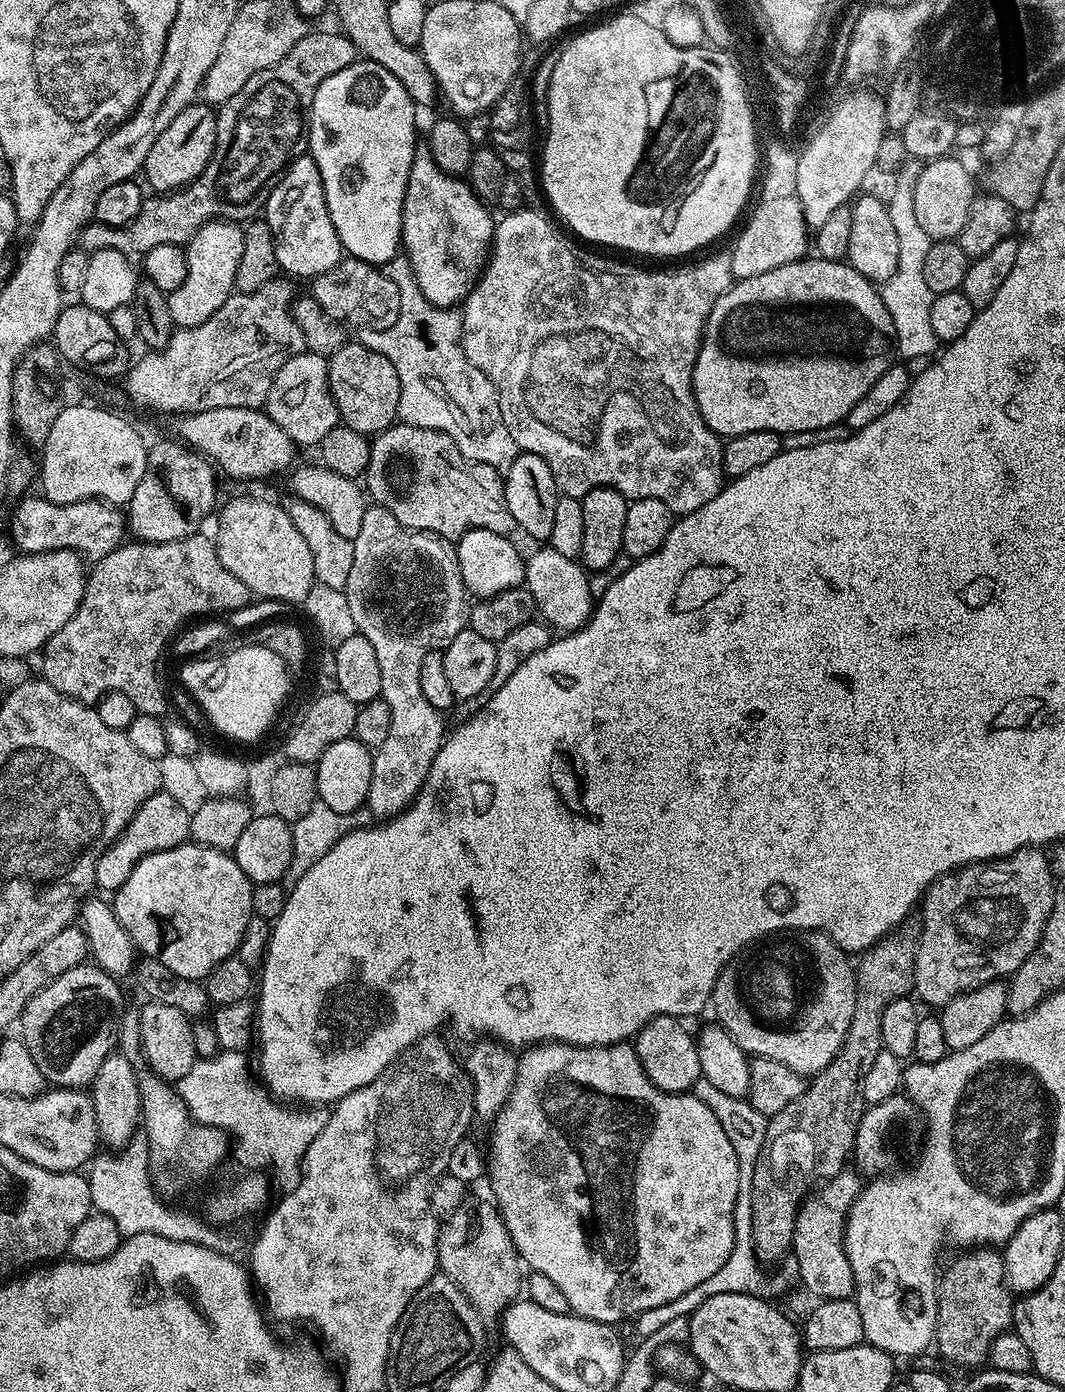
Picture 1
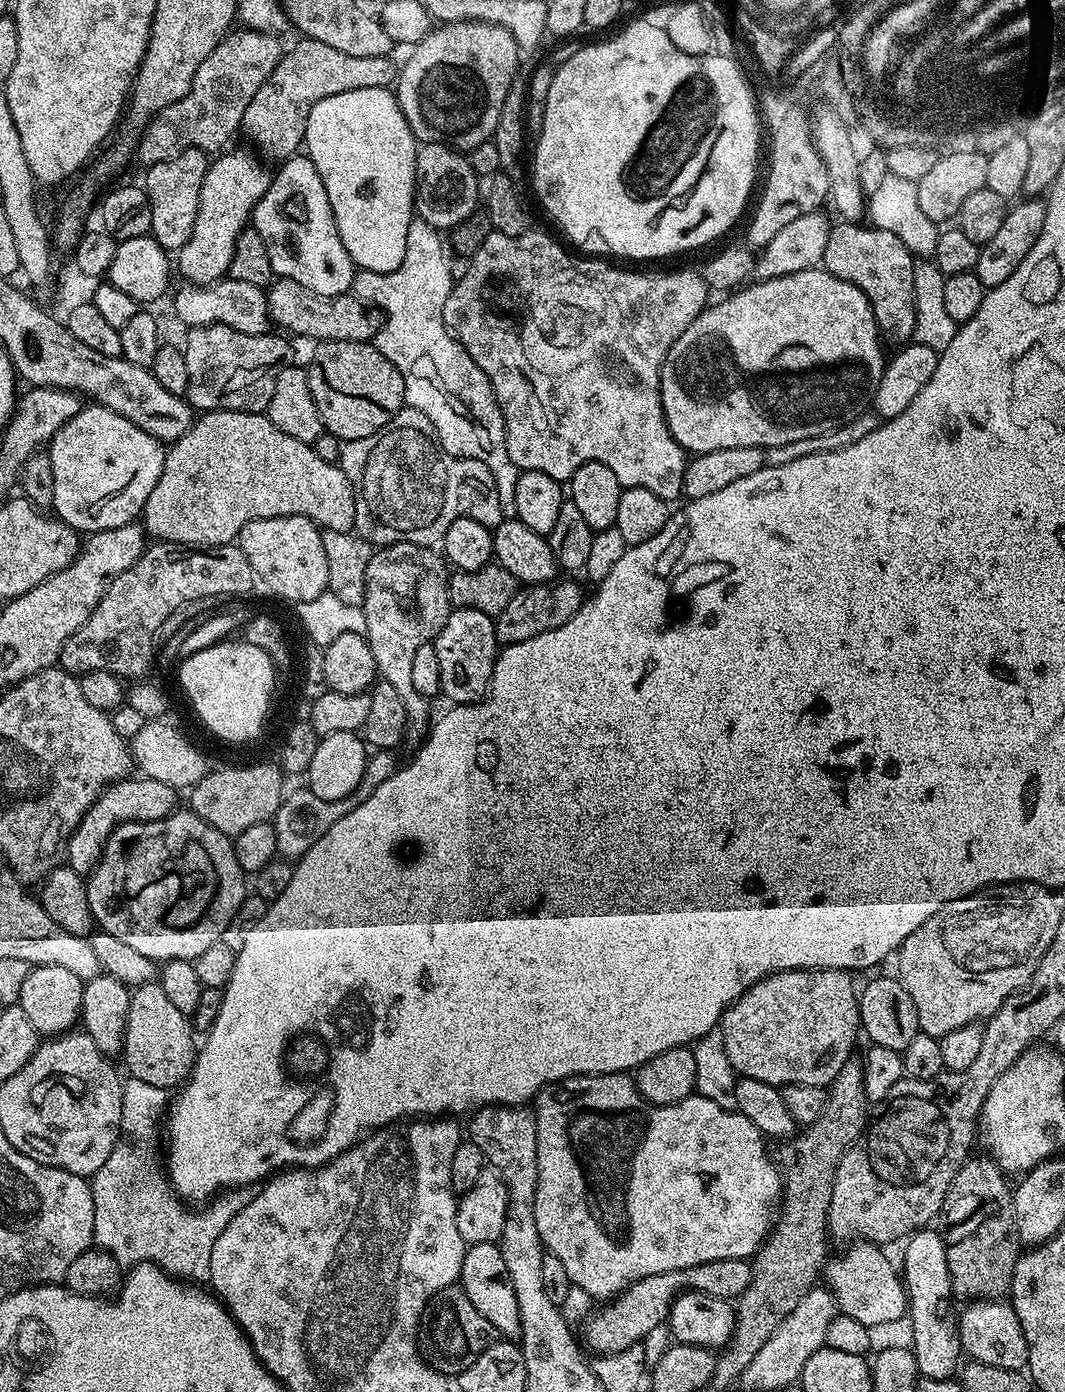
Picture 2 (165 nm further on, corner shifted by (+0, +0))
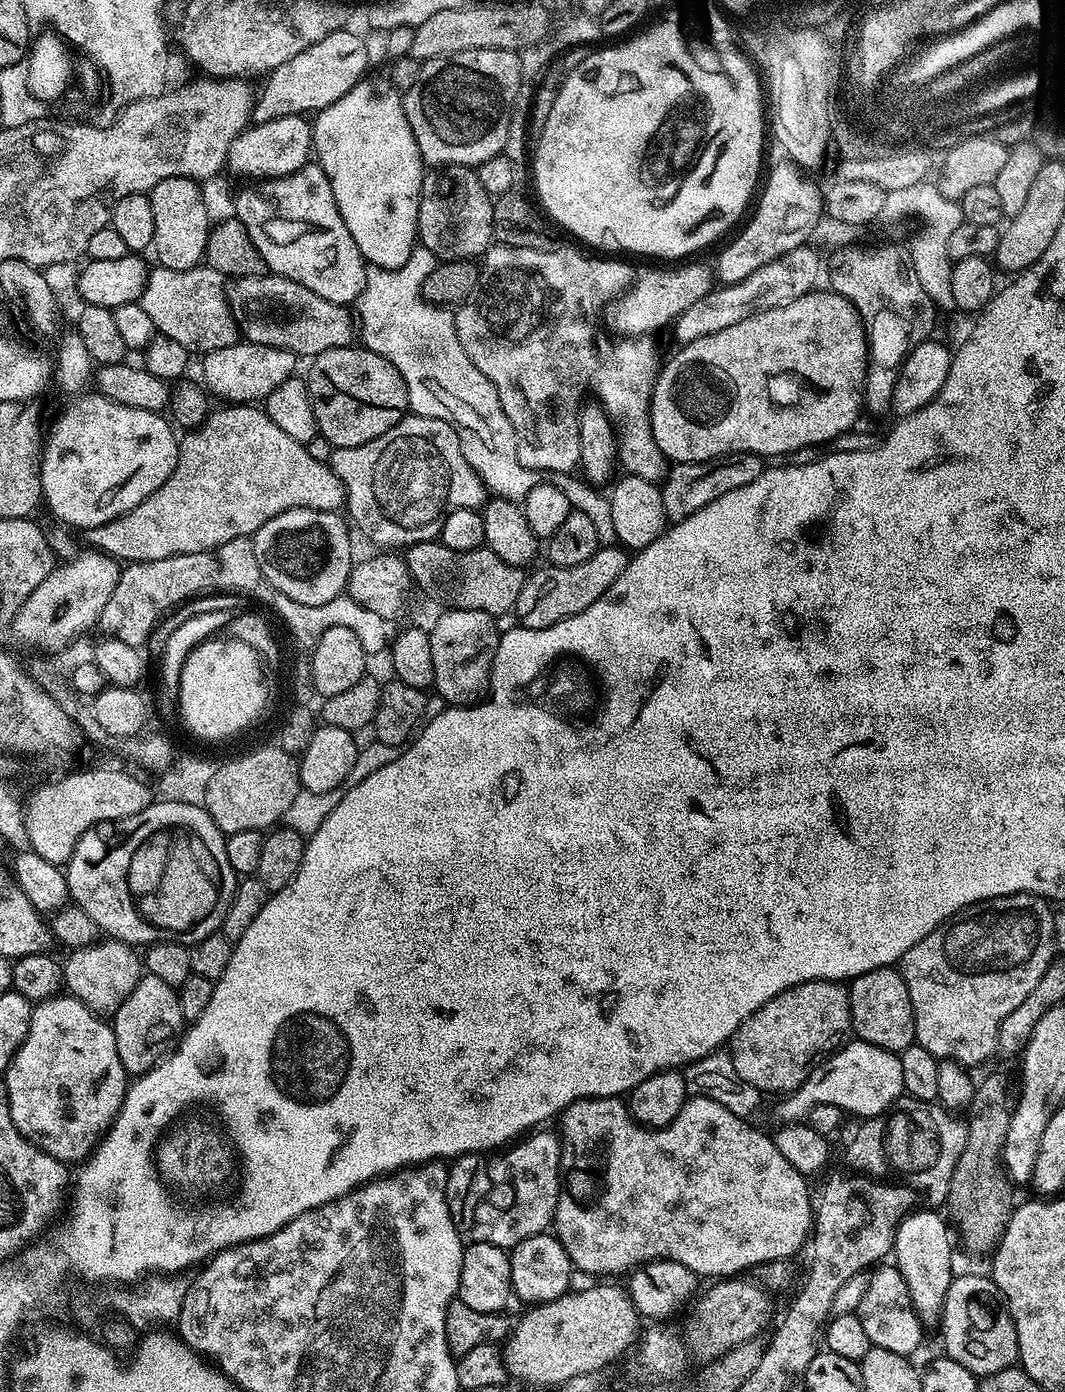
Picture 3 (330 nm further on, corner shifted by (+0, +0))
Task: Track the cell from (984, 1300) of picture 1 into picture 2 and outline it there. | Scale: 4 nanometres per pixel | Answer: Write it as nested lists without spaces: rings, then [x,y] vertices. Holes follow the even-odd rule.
[[[987,1155],[969,1158],[954,1174],[950,1182],[950,1190],[946,1190],[944,1205],[940,1207],[939,1215],[948,1219],[948,1232],[943,1233],[946,1246],[946,1266],[950,1266],[952,1290],[957,1297],[968,1296],[969,1301],[990,1300],[1000,1298],[1011,1289],[1012,1275],[1016,1259],[1022,1255],[1020,1236],[1016,1233],[1016,1219],[1012,1205],[1013,1189],[1008,1188],[1009,1177]]]

